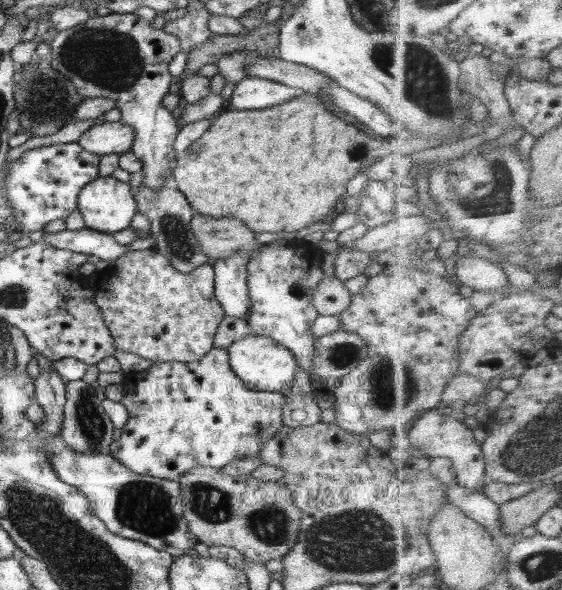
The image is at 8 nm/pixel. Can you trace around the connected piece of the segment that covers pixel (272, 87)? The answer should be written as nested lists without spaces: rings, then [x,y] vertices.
[[[244,77],[234,86],[230,106],[236,110],[264,110],[292,100],[305,92],[281,82],[258,77]]]

